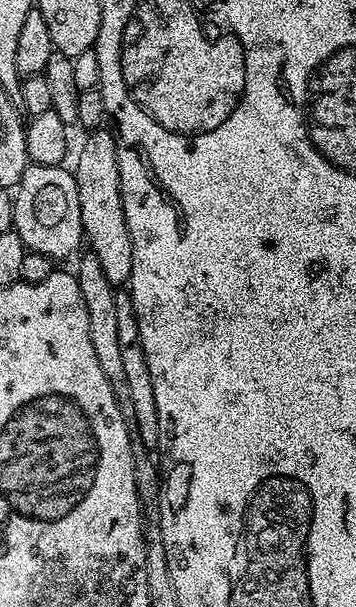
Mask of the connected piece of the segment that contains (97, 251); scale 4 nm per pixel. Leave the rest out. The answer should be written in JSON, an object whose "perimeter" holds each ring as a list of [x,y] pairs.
{"perimeter":[[[107,128],[90,131],[86,137],[73,165],[77,196],[81,204],[83,236],[86,245],[91,245],[90,253],[105,272],[105,280],[109,280],[111,286],[123,288],[130,283],[133,272],[133,240],[129,240],[129,228],[125,224],[116,137]]]}

